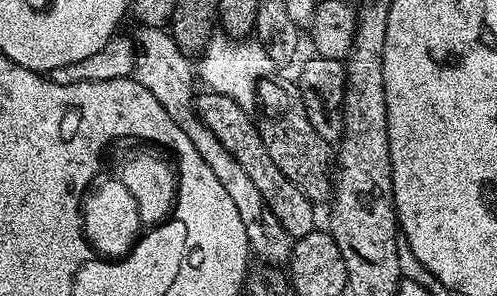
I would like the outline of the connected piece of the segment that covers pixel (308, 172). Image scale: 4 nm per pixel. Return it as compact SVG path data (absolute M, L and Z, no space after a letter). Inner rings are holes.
M268 76L257 82L256 100L259 105L261 101L269 116L256 122L257 130L261 132L267 147L267 155L275 159L275 167L279 167L279 171L283 171L283 175L287 175L287 179L291 179L291 183L295 183L295 187L299 187L299 191L303 191L309 201L328 202L333 191L331 174L335 168L334 146L323 140L315 127L311 127L311 119L307 119L307 111L296 84L280 85L273 80L272 76Z

